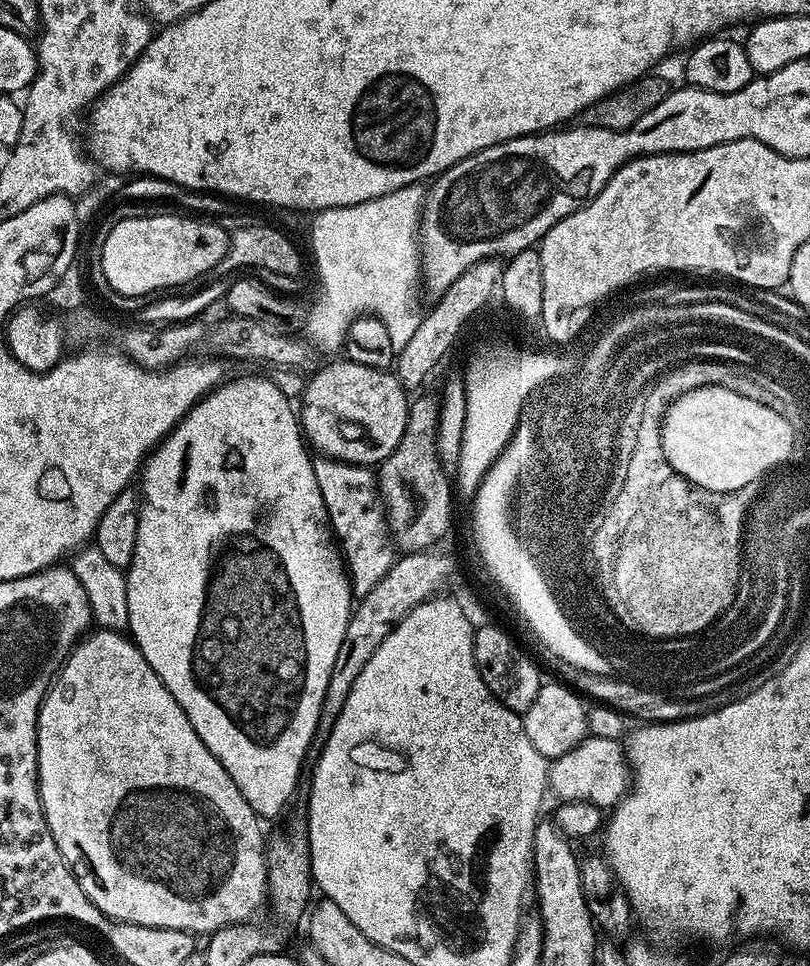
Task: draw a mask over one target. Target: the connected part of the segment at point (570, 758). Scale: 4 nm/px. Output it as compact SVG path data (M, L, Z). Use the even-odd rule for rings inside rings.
M589 734L578 744L571 745L553 764L550 764L550 788L561 796L561 801L575 802L585 800L588 804L594 804L601 810L611 810L624 799L630 788L630 764L626 759L626 752L620 749L619 739L610 736L597 736Z

